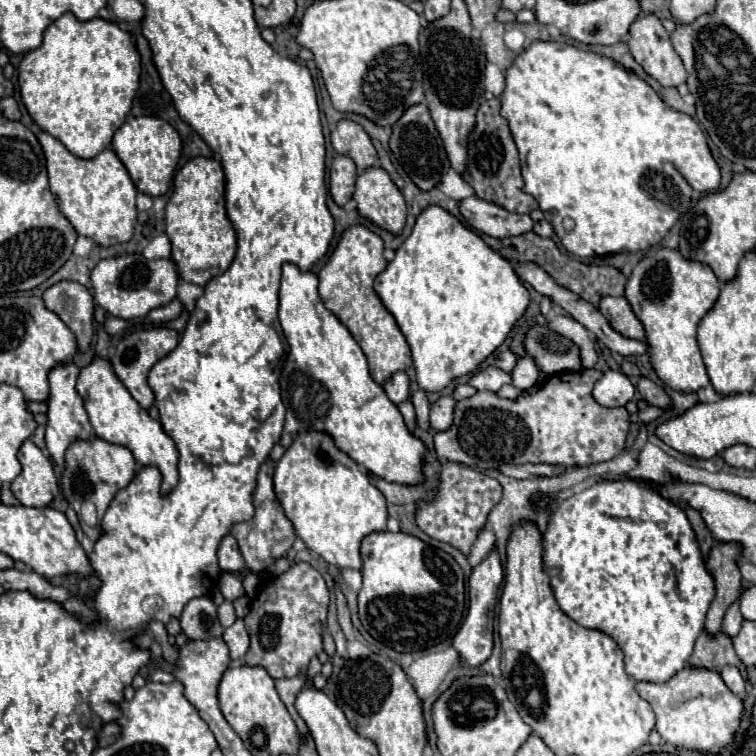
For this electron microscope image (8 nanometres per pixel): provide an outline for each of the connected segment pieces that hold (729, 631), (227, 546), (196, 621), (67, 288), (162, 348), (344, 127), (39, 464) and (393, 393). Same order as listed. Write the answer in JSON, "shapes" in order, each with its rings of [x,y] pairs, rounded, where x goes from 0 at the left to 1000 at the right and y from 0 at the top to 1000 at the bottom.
{"shapes":[[[[971,796],[968,804],[963,804],[963,810],[960,810],[960,815],[958,815],[955,836],[958,836],[963,844],[971,844],[971,841],[979,836],[981,823],[984,823],[984,817],[979,815],[979,807],[974,804],[974,796]]],[[[299,706],[288,722],[288,746],[296,757],[317,757],[323,754],[323,738],[317,735],[312,712]]],[[[272,788],[254,791],[243,802],[243,807],[238,812],[238,828],[251,847],[294,839],[294,828],[288,823],[288,812],[286,812],[286,799]]],[[[85,370],[66,378],[56,389],[56,397],[58,405],[71,415],[77,415],[77,421],[101,442],[106,466],[116,466],[124,444],[124,434],[122,434],[124,402],[119,386],[108,376]]],[[[201,434],[201,437],[188,437],[188,439],[172,439],[169,444],[164,442],[161,450],[156,452],[151,471],[146,474],[148,489],[153,495],[153,500],[169,513],[169,519],[177,524],[177,529],[196,542],[204,534],[204,519],[196,511],[196,492],[198,487],[217,474],[220,468],[225,468],[235,455],[235,442],[230,437],[222,434]]],[[[450,159],[437,185],[447,204],[458,204],[471,214],[474,228],[492,222],[500,212],[500,204],[497,204],[497,196],[492,193],[489,180],[481,175],[476,164],[466,159]]],[[[34,582],[26,590],[24,608],[29,614],[29,624],[13,640],[19,656],[32,669],[63,669],[77,653],[77,635],[69,622],[69,611],[42,582]]],[[[524,492],[511,508],[508,508],[508,519],[513,521],[513,526],[521,534],[532,534],[534,529],[540,529],[542,524],[542,503],[537,497],[537,492]]]]}

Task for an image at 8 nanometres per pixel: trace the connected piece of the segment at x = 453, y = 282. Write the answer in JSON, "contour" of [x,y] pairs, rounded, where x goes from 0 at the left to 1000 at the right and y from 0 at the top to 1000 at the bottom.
{"contour":[[[566,272],[553,286],[545,310],[524,331],[524,341],[497,368],[495,384],[542,455],[550,505],[563,519],[582,519],[601,500],[624,495],[659,463],[659,458],[664,458],[701,399],[698,384],[683,365],[675,347],[643,325],[630,307],[616,302],[598,283],[587,280],[587,275],[577,272]]]}

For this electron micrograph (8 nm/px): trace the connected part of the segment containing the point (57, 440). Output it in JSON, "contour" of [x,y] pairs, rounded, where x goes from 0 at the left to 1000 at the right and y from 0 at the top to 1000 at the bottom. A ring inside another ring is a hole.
{"contour":[[[98,479],[90,481],[79,481],[74,487],[69,487],[66,492],[66,529],[63,529],[63,542],[61,542],[61,593],[66,598],[66,606],[77,614],[85,616],[85,601],[90,595],[90,590],[98,582],[119,582],[124,577],[124,569],[116,558],[116,548],[111,542],[111,532],[106,526],[106,521],[101,519],[101,500],[103,500],[106,489]]]}

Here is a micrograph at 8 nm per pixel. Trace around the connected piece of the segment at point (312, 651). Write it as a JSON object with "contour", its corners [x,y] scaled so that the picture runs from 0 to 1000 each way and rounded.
{"contour":[[[394,743],[373,762],[352,767],[341,788],[333,794],[331,810],[323,815],[331,841],[331,857],[323,876],[328,881],[347,881],[362,899],[405,892],[410,873],[426,862],[431,807],[434,775],[423,757],[418,757],[407,743]]]}

